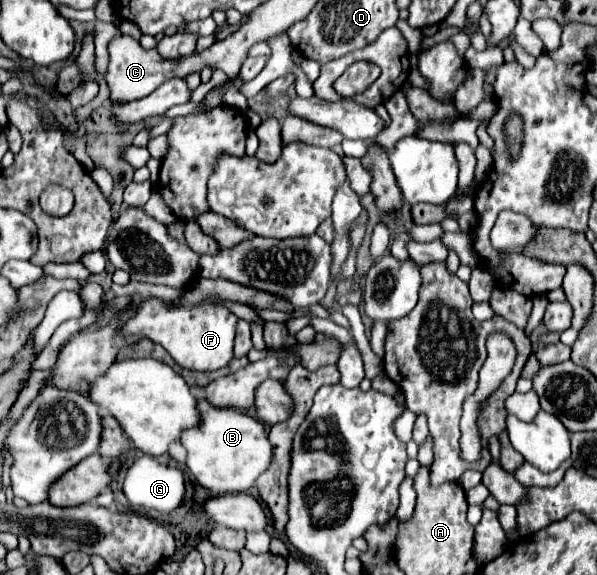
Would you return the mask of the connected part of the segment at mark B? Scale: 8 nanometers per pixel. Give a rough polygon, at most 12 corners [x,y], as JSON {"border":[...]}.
{"border":[[198,402],[180,442],[214,496],[246,492],[270,464],[264,424]]}

